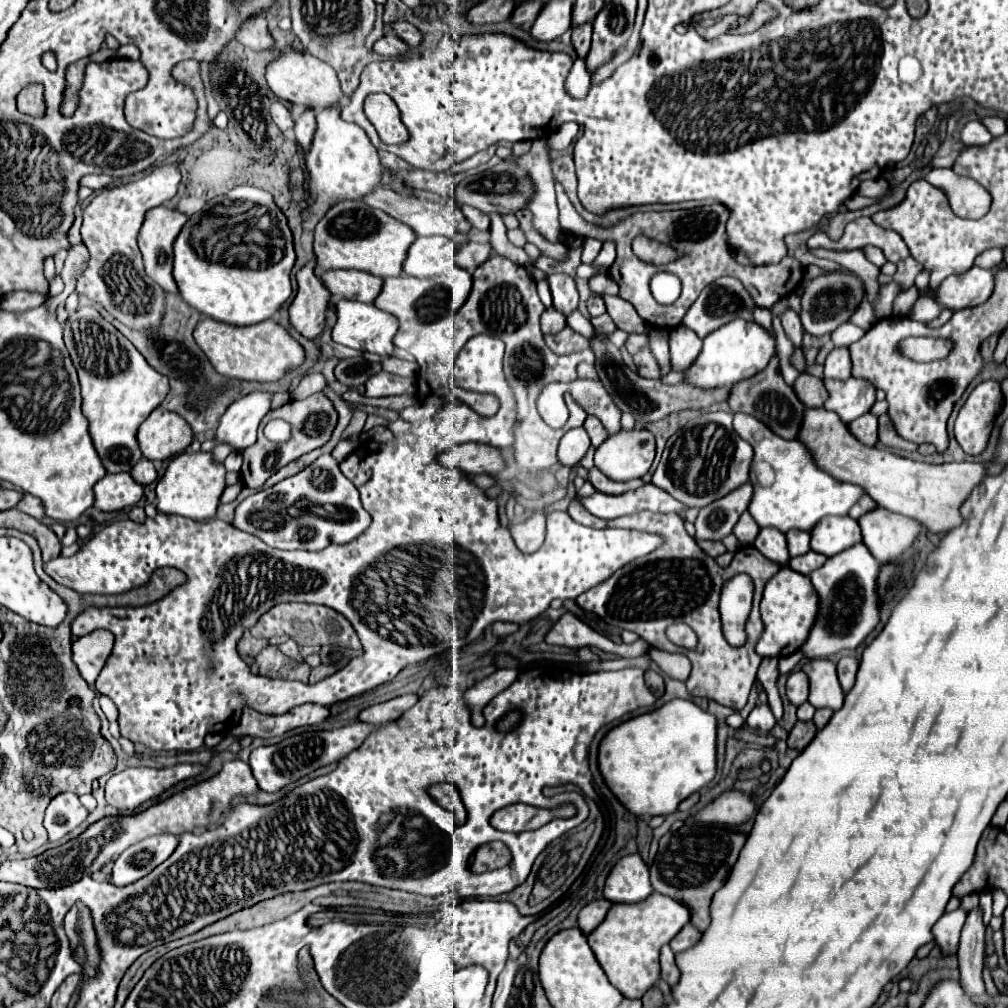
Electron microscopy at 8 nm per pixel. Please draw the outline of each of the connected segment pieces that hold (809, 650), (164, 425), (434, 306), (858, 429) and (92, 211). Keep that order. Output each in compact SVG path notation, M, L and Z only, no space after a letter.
M864 543L830 557L824 567L812 571L810 581L818 593L818 615L806 643L800 647L806 659L830 657L842 649L856 649L880 621L878 597L880 563L872 559Z
M162 407L152 411L152 417L148 417L138 431L140 449L150 461L164 461L184 453L192 439L194 435L188 421Z
M456 267L454 275L448 277L432 277L432 279L418 279L418 277L388 277L384 279L382 293L376 299L376 307L384 307L384 311L392 313L400 321L400 331L420 333L430 325L436 325L442 317L456 313L464 301L468 299L472 287L472 277L468 271Z
M872 413L858 417L848 425L848 429L856 433L856 437L866 445L874 445L878 441L878 417Z
M174 165L154 167L154 171L142 179L124 183L122 195L110 195L114 189L102 189L92 197L84 209L82 241L90 251L90 263L84 275L78 279L76 293L100 303L112 317L132 329L158 327L164 311L164 291L144 275L142 255L136 245L136 235L144 223L146 213L152 207L176 195L180 183L180 171Z

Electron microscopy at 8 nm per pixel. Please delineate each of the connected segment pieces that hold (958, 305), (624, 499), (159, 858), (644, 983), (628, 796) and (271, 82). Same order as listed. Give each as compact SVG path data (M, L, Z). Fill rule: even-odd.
M972 267L966 273L944 279L944 287L936 289L936 303L954 311L982 305L994 291L994 273L982 267Z
M646 483L644 487L636 491L628 491L624 495L606 495L606 493L594 493L590 497L576 497L580 505L584 505L592 515L600 519L616 519L622 515L632 515L638 511L656 511L656 513L684 513L690 507L674 499L664 489Z
M152 835L140 843L130 845L116 861L112 871L112 883L128 885L148 875L154 867L166 861L178 847L176 835Z
M654 893L644 903L632 905L612 905L608 919L600 923L592 935L588 935L588 943L604 969L608 981L628 999L642 999L648 989L652 989L660 979L660 947L670 943L676 933L690 923L690 911L676 903L672 897L664 897Z
M672 699L660 709L620 723L600 743L598 765L606 785L635 816L644 816L646 813L651 817L666 816L676 811L680 801L706 787L716 775L716 729L716 717L700 709L691 699Z
M288 45L272 63L268 63L266 81L274 95L278 95L290 103L296 103L300 107L324 109L332 103L338 103L342 97L336 71L328 63L310 55L308 51L298 51L292 45Z

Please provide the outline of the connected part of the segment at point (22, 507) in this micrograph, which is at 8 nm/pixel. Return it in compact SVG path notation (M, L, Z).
M24 493L24 497L22 497L20 503L16 505L16 509L22 511L22 513L32 515L32 517L38 519L38 521L42 521L42 517L44 517L44 505L40 503L38 497L34 497L34 495L30 495L30 493Z

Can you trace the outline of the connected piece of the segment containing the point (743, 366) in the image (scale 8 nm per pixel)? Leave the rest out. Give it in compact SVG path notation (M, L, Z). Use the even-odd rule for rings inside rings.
M734 319L728 325L712 331L710 335L704 337L704 347L696 361L684 371L686 383L692 387L700 389L716 389L724 385L736 385L738 381L750 379L752 375L760 373L770 357L774 353L774 341L772 337L762 331L762 327L754 321L744 321L744 319Z

